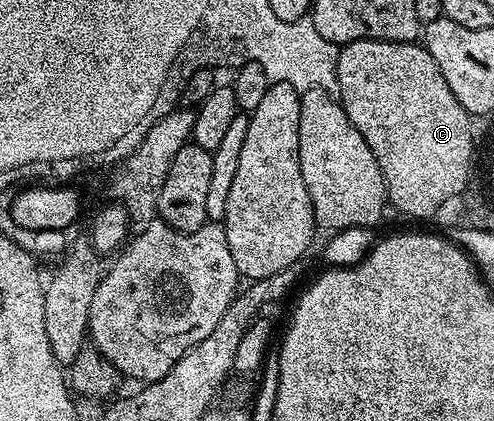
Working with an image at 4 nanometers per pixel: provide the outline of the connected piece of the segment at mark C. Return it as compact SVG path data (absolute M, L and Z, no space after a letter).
M362 39L352 43L344 43L339 47L339 60L337 61L337 81L339 89L337 98L342 103L349 121L365 137L369 149L373 149L373 157L377 157L377 165L381 165L383 180L387 186L387 198L392 208L396 207L403 215L408 215L417 221L427 221L427 212L434 211L443 199L451 195L451 188L461 187L463 178L467 172L468 156L470 154L470 135L468 134L467 116L464 115L465 109L457 97L453 97L453 89L449 89L449 81L441 77L441 69L437 69L437 61L427 52L426 47L418 42L413 43L390 43L380 39Z

